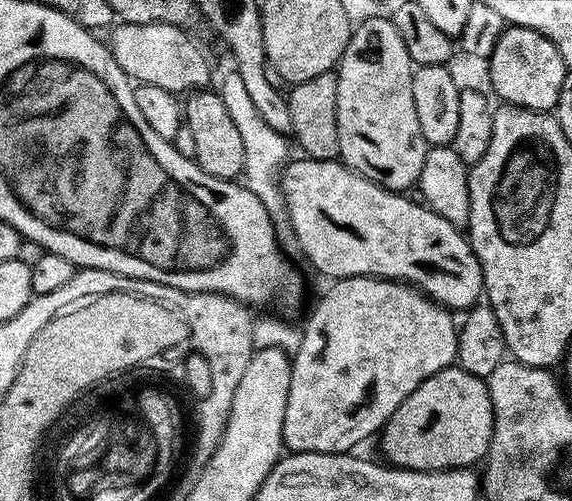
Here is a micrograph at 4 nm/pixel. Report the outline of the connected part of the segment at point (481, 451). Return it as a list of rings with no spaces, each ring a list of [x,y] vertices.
[[[453,363],[446,369],[437,371],[437,375],[429,375],[403,401],[397,411],[383,425],[381,438],[383,437],[384,458],[388,462],[392,459],[409,459],[409,469],[416,469],[422,473],[437,471],[438,469],[465,469],[478,466],[478,461],[486,458],[491,450],[491,440],[493,439],[494,419],[475,419],[475,417],[463,417],[461,407],[455,401],[455,389],[453,389]]]

